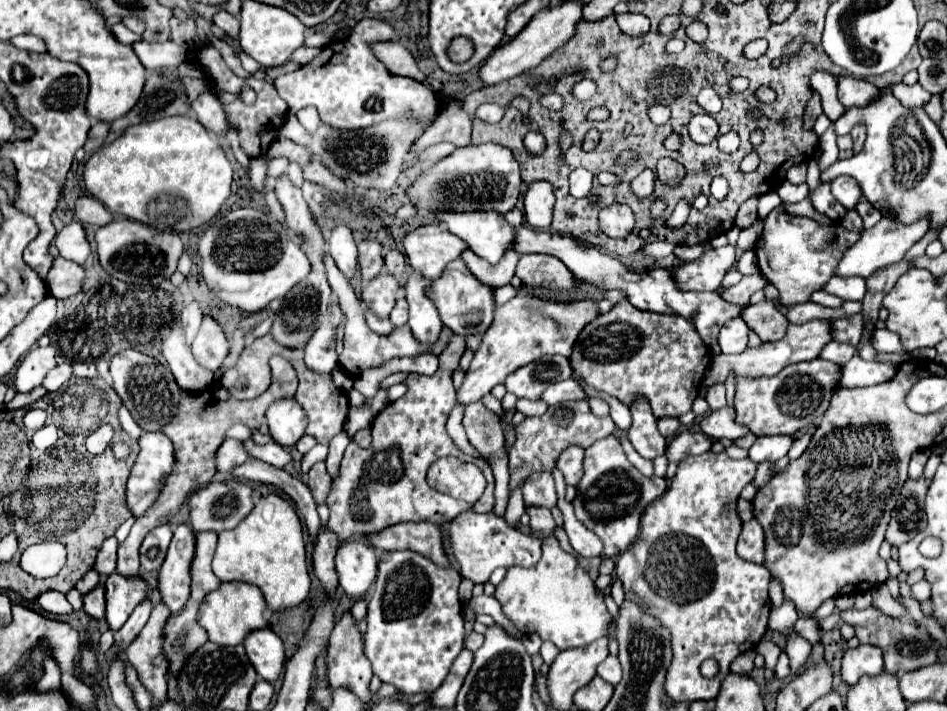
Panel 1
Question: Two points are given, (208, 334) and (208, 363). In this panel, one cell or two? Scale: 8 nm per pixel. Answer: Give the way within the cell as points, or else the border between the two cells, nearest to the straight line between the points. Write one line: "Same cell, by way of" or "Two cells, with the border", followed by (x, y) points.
Same cell, by way of (202, 349)

